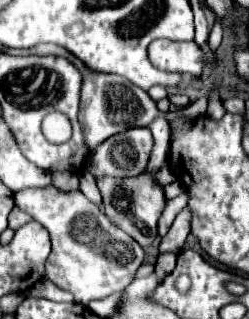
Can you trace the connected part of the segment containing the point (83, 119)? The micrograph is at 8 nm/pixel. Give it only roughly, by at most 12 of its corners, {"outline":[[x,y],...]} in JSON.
{"outline":[[83,72],[79,122],[95,150],[159,116],[203,116],[207,98],[161,112],[127,78]]}

